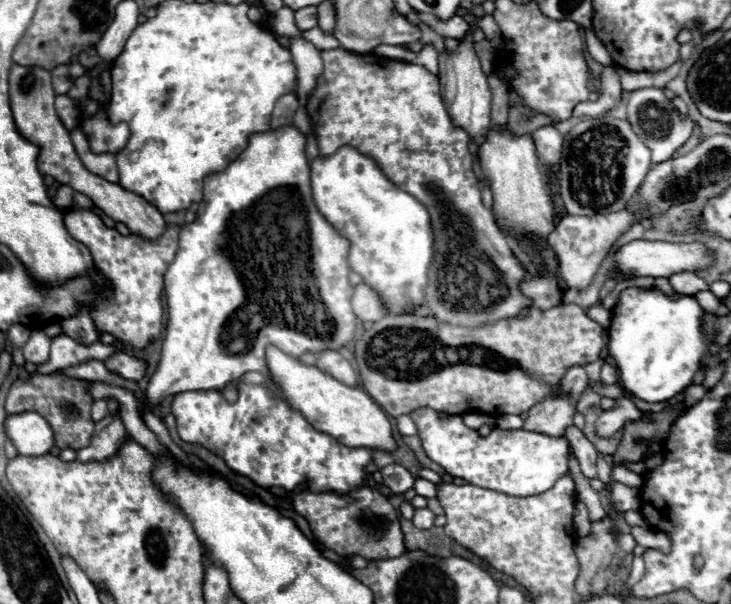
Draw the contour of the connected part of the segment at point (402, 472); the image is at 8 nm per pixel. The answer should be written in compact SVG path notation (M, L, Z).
M392 463L388 467L382 469L382 483L386 487L390 487L394 493L402 495L408 489L414 487L414 477L410 475L410 471L398 463Z

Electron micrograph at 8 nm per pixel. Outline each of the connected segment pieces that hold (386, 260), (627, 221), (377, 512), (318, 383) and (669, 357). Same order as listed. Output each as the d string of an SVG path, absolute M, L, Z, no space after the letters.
M340 147L334 155L316 157L312 163L312 195L318 211L342 233L350 239L348 263L350 267L362 275L364 283L370 285L378 297L386 303L388 311L402 313L404 305L416 305L422 301L422 291L428 281L426 273L432 261L432 243L434 235L430 229L430 217L426 207L416 201L412 195L396 187L376 165L370 155L356 151L356 147Z
M624 207L616 213L608 215L592 215L592 217L574 217L566 215L558 221L556 229L548 237L548 245L554 249L560 261L560 277L566 281L570 289L584 289L596 275L604 257L614 249L618 239L632 229L632 225L640 223L646 217L638 217L634 209Z
M368 487L354 489L344 495L334 491L302 491L292 497L292 505L294 511L310 523L312 533L318 537L318 541L342 557L360 555L368 561L380 561L396 559L406 553L404 533L400 529L396 509L378 491L372 491Z
M276 347L266 349L266 361L270 367L270 379L282 387L284 399L294 409L302 411L302 415L318 431L332 435L346 447L366 447L384 453L392 453L398 449L388 415L362 387L348 387L336 381L332 375L322 373L318 367L302 365L298 359L288 357Z
M624 289L620 293L618 303L612 309L612 323L608 329L608 351L616 361L618 373L620 373L620 385L636 399L642 399L646 403L658 403L668 401L680 395L690 383L694 373L698 371L700 357L706 353L706 341L700 333L700 319L702 319L702 307L698 301L690 295L684 295L680 301L672 301L668 295L656 291L656 289Z

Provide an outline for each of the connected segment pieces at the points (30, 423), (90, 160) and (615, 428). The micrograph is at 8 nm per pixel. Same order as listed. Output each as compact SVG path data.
M18 413L6 417L6 435L20 455L46 455L54 447L54 433L48 421L38 413Z
M74 129L72 131L72 143L76 147L76 153L80 157L80 161L84 163L84 167L88 171L92 171L94 175L104 177L106 181L116 183L118 181L118 167L116 167L116 157L114 153L94 153L88 145L86 135L82 133L82 129Z
M616 399L616 405L608 411L604 411L596 423L594 423L594 429L596 429L596 435L598 437L604 437L604 439L610 439L614 437L618 431L624 429L624 425L636 421L636 419L644 419L646 415L630 401L630 399Z

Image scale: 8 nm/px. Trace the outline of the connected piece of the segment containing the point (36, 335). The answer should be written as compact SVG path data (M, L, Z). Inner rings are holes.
M34 331L32 337L26 341L26 345L22 347L26 361L36 365L42 365L48 361L48 351L50 351L50 339L40 331Z

